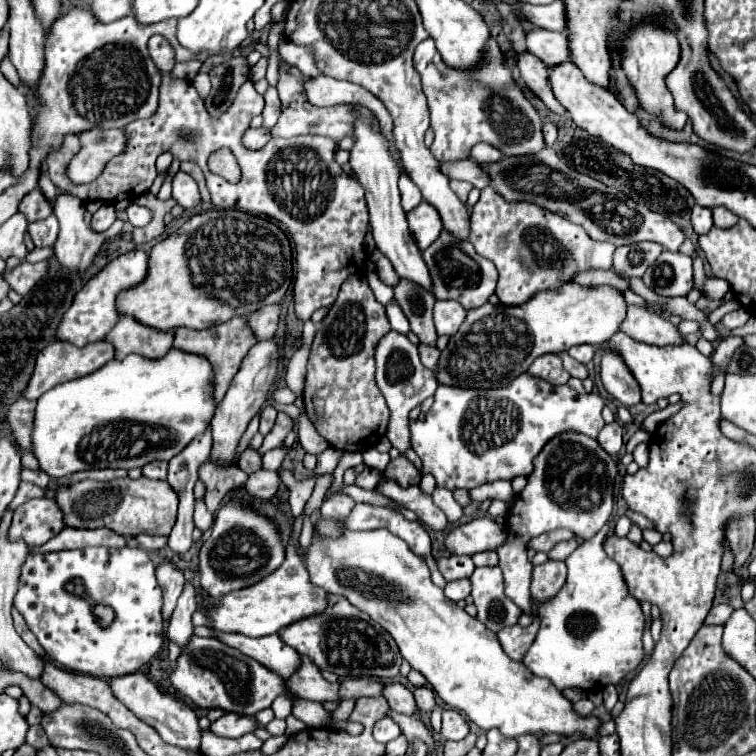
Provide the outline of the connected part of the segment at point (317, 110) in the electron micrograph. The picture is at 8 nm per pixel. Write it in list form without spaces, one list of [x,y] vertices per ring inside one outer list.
[[[295,67],[289,69],[289,73],[279,71],[279,83],[277,90],[281,100],[281,114],[277,125],[271,129],[271,137],[297,137],[297,135],[323,135],[331,137],[335,141],[341,141],[343,137],[353,137],[353,115],[349,105],[335,105],[335,107],[313,107],[307,101],[307,95],[303,91],[301,81],[303,77]]]

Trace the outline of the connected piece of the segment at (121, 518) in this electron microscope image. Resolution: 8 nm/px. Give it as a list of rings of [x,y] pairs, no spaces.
[[[113,479],[113,481],[81,481],[73,487],[61,487],[57,491],[57,503],[61,505],[65,525],[71,527],[107,527],[115,533],[135,537],[139,533],[147,535],[169,535],[175,517],[179,497],[167,481],[153,481],[153,479]]]

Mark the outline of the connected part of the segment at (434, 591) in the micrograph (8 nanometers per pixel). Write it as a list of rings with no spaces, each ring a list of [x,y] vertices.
[[[387,529],[343,531],[339,537],[313,531],[311,545],[301,555],[315,587],[345,597],[389,631],[403,659],[425,675],[447,705],[465,713],[477,727],[485,731],[497,727],[511,739],[535,731],[563,733],[567,737],[581,731],[589,739],[595,737],[599,719],[573,713],[571,701],[549,679],[541,679],[525,669],[523,663],[511,661],[495,633],[449,601],[443,589],[431,581],[425,561],[397,535]]]

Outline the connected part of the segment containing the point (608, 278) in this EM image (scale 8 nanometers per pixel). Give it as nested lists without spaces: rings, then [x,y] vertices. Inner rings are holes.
[[[613,269],[609,271],[587,271],[587,273],[579,273],[575,283],[581,285],[613,285],[621,291],[629,291],[629,281],[625,281],[623,277],[619,277]]]

